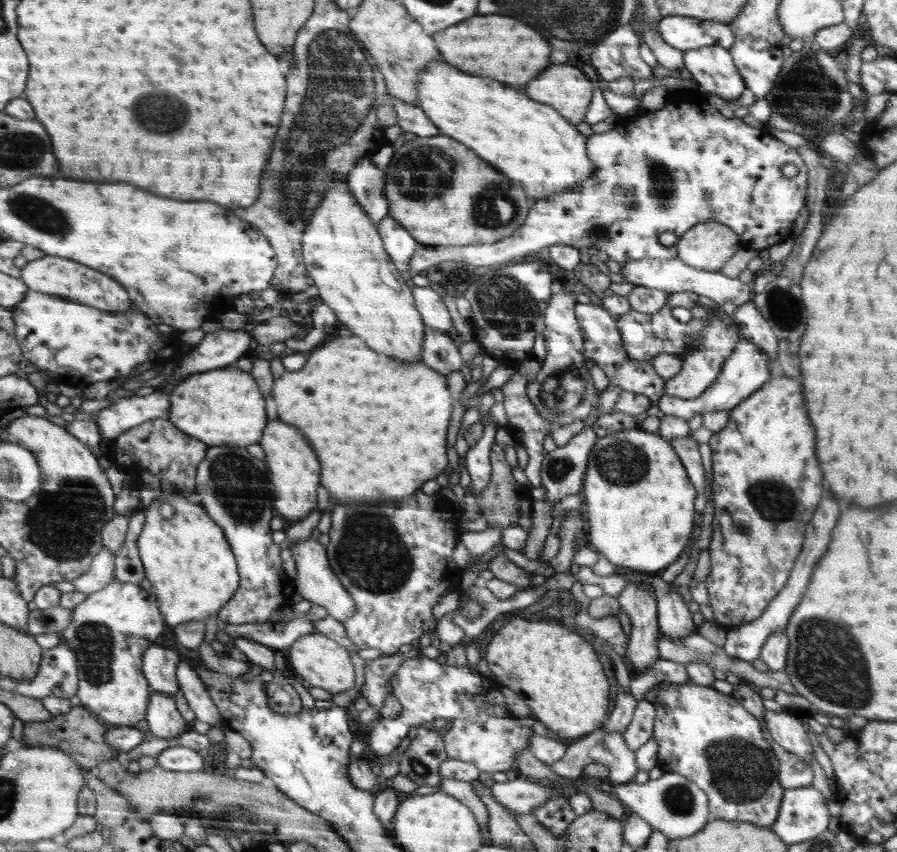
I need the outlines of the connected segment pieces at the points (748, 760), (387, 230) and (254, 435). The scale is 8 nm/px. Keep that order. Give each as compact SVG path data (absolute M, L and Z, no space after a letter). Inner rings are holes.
M689 679L685 684L664 681L655 688L656 698L651 703L655 707L652 738L658 744L655 766L663 773L680 773L699 785L710 798L711 819L746 822L759 828L771 827L779 817L786 790L778 781L779 761L762 733L761 723L742 707L739 700L718 692L713 686L695 684Z
M390 215L377 225L377 229L382 234L383 245L391 255L391 260L398 266L402 276L410 280L412 274L408 273L407 268L416 250L416 240Z
M236 366L190 376L186 382L177 385L171 395L172 412L168 418L182 431L211 446L250 446L262 439L262 432L267 428L264 396L256 380Z

